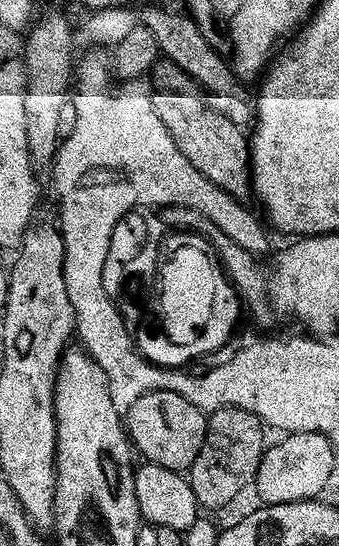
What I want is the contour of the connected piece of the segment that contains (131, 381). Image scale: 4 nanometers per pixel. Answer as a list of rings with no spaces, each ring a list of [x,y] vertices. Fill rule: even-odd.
[[[88,57],[81,69],[79,66],[78,73],[79,76],[80,73],[84,76],[85,89],[84,94],[76,101],[77,121],[73,134],[63,138],[54,162],[56,193],[60,196],[59,224],[64,235],[64,273],[72,273],[71,279],[68,280],[68,290],[70,303],[76,312],[78,339],[81,339],[81,346],[107,378],[111,402],[121,415],[127,414],[143,397],[155,393],[172,393],[186,399],[206,417],[211,417],[224,408],[221,383],[194,375],[184,377],[186,374],[183,372],[163,370],[160,366],[153,366],[151,362],[146,361],[137,351],[135,342],[125,335],[112,305],[108,305],[108,297],[104,297],[104,289],[100,289],[100,272],[106,264],[106,253],[115,227],[128,213],[137,212],[139,209],[164,209],[167,205],[197,209],[202,216],[209,217],[224,232],[225,238],[245,246],[253,255],[259,254],[260,245],[256,241],[262,240],[264,233],[256,226],[255,219],[240,206],[243,204],[237,198],[219,189],[213,181],[207,181],[190,163],[190,159],[186,159],[186,155],[172,138],[157,106],[156,109],[152,106],[147,91],[135,89],[135,84],[128,83],[124,85],[125,89],[121,93],[111,93],[108,90],[108,71],[110,75],[109,62],[104,62],[100,57]]]

